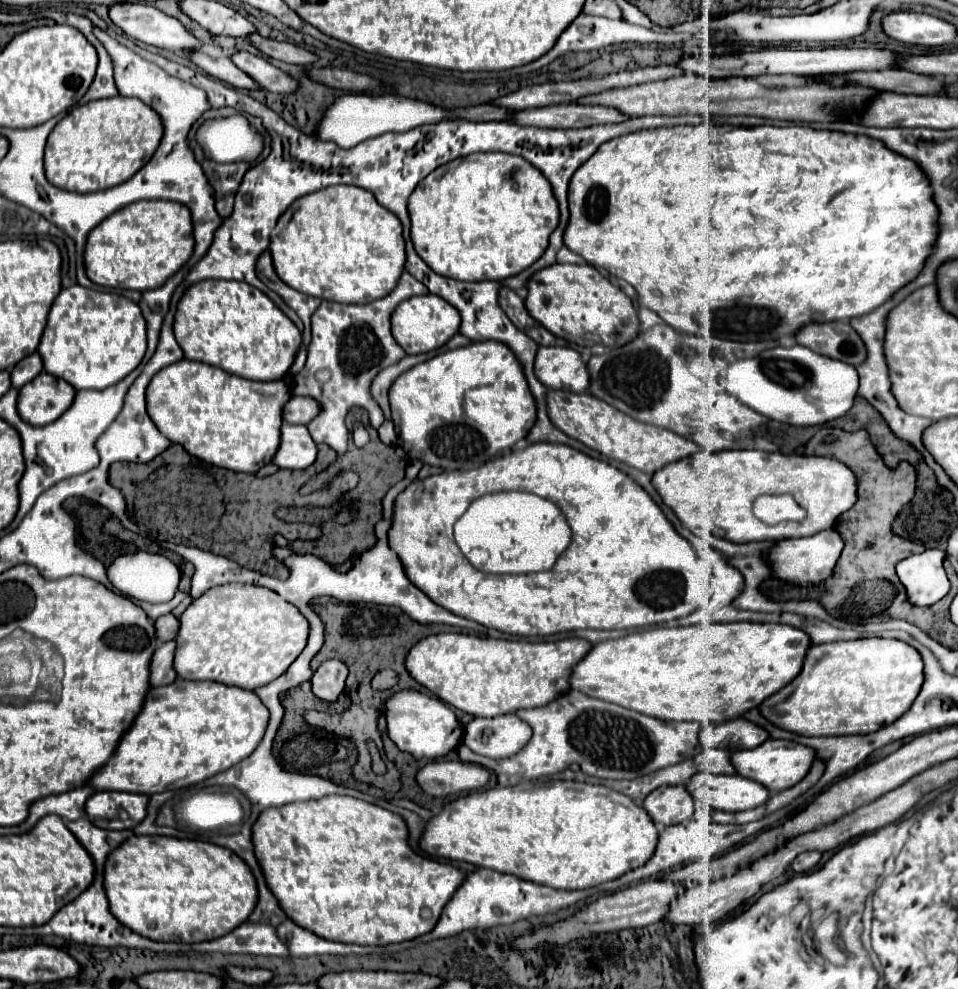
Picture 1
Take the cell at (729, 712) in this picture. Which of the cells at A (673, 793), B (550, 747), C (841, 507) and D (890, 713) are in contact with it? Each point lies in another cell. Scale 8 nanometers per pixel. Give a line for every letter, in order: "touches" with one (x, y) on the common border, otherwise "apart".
A: apart
B: touches (633, 709)
C: apart
D: touches (791, 679)

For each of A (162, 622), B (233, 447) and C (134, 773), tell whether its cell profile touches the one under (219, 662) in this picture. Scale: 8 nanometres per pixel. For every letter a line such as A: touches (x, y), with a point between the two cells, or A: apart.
A: touches (179, 628)
B: apart
C: touches (216, 681)

